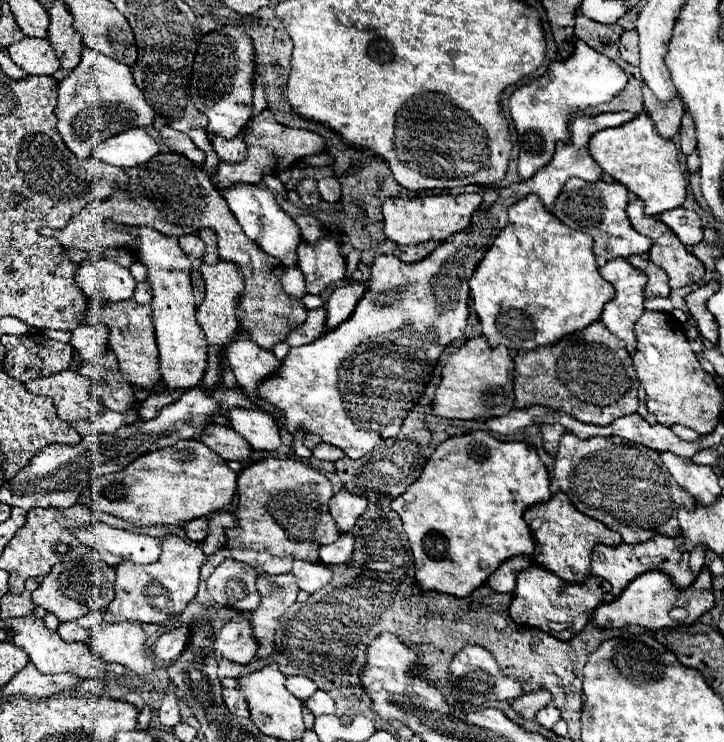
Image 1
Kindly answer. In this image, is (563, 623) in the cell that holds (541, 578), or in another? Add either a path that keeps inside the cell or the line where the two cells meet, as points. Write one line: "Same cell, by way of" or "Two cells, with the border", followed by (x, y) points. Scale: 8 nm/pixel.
Same cell, by way of (538, 594), (553, 612), (563, 622)

